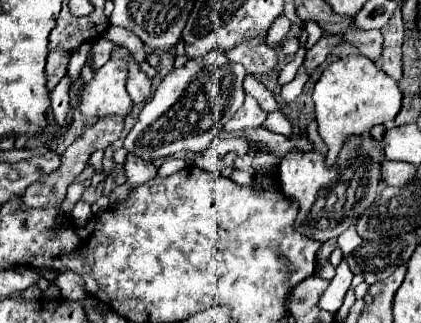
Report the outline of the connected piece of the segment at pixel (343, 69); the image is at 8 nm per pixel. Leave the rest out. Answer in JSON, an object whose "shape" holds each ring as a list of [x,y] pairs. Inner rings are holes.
{"shape":[[[348,55],[330,63],[314,87],[314,105],[318,133],[328,145],[326,167],[334,167],[342,143],[352,135],[362,135],[374,125],[388,125],[400,111],[402,93],[398,83],[390,79],[374,61],[362,55]]]}

